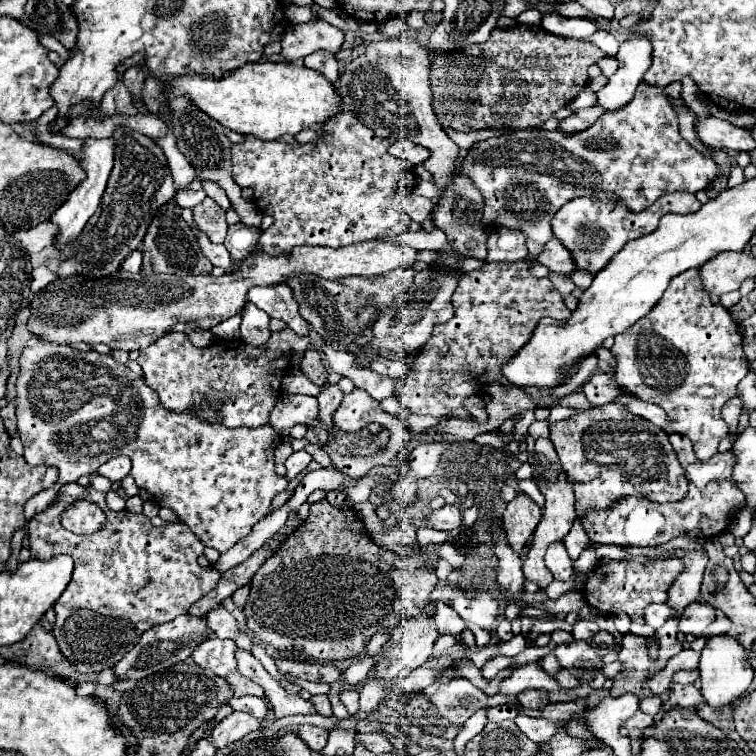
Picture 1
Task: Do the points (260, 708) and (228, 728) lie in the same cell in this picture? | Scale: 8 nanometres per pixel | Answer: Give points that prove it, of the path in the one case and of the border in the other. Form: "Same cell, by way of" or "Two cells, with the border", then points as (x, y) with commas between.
Two cells, with the border (234, 710), (238, 712), (248, 713), (250, 714), (250, 716), (256, 717), (256, 720), (262, 722)

